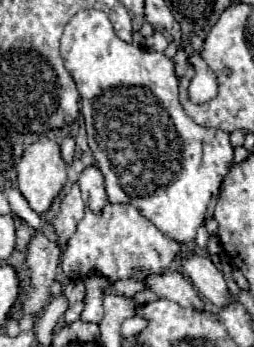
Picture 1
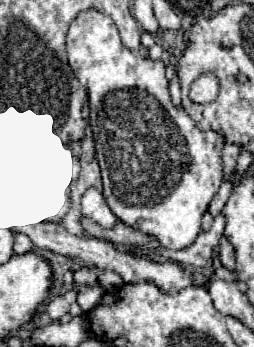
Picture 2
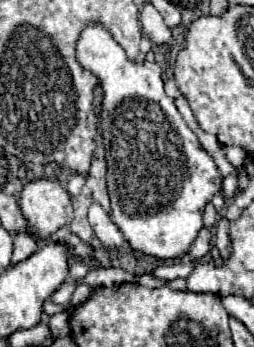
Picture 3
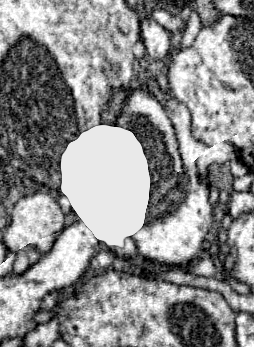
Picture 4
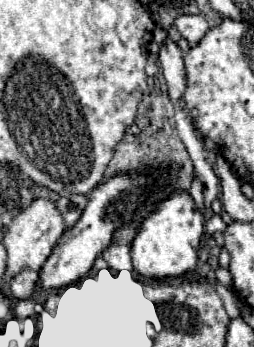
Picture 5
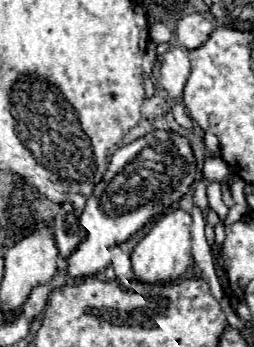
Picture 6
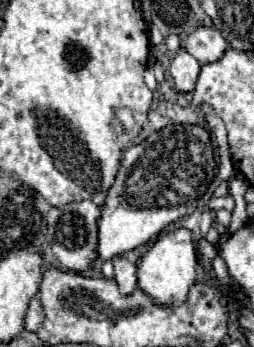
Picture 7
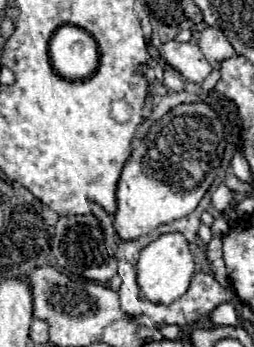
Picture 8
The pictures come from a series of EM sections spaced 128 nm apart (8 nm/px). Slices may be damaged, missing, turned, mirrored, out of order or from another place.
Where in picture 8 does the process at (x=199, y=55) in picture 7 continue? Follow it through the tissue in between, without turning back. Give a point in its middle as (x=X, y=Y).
(x=211, y=42)

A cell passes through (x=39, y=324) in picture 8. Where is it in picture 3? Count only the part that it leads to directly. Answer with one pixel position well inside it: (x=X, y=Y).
(x=24, y=246)

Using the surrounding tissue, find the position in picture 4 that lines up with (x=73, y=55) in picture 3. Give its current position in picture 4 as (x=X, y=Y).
(x=67, y=59)

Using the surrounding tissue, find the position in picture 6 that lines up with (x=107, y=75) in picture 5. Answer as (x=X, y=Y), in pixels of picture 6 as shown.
(x=103, y=70)

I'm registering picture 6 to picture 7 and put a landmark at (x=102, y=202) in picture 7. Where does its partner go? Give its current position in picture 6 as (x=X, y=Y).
(x=98, y=197)

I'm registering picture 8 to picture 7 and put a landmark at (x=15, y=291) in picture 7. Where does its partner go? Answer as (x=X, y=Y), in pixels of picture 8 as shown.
(x=18, y=298)

